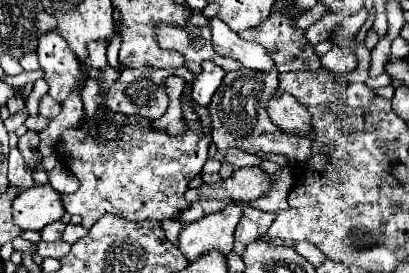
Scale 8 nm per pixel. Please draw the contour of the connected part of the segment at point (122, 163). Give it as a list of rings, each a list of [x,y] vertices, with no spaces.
[[[185,83],[183,101],[193,107],[205,133],[187,125],[185,133],[169,135],[153,129],[153,121],[139,115],[129,115],[125,125],[115,125],[101,111],[97,111],[93,119],[83,115],[77,129],[63,131],[57,141],[57,157],[79,179],[79,189],[71,195],[63,195],[65,211],[81,215],[85,229],[91,229],[105,213],[129,221],[177,219],[179,213],[189,207],[183,193],[207,161],[209,135],[213,131],[209,109],[193,105],[189,83]]]

